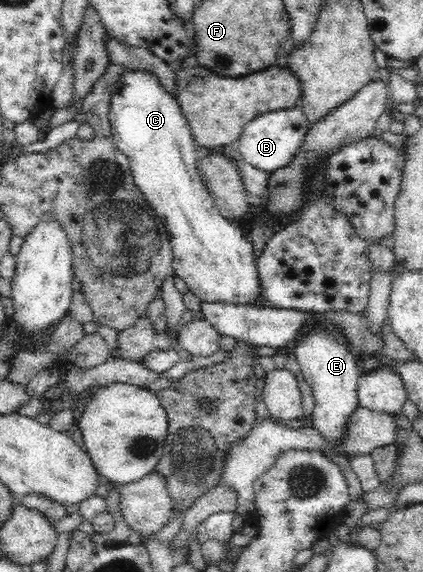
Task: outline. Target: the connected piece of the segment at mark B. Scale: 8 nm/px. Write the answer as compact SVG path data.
M300 103L286 107L284 110L274 110L255 117L241 133L236 150L240 159L255 168L265 170L272 174L274 170L287 166L301 150L305 137L310 132L308 120Z

